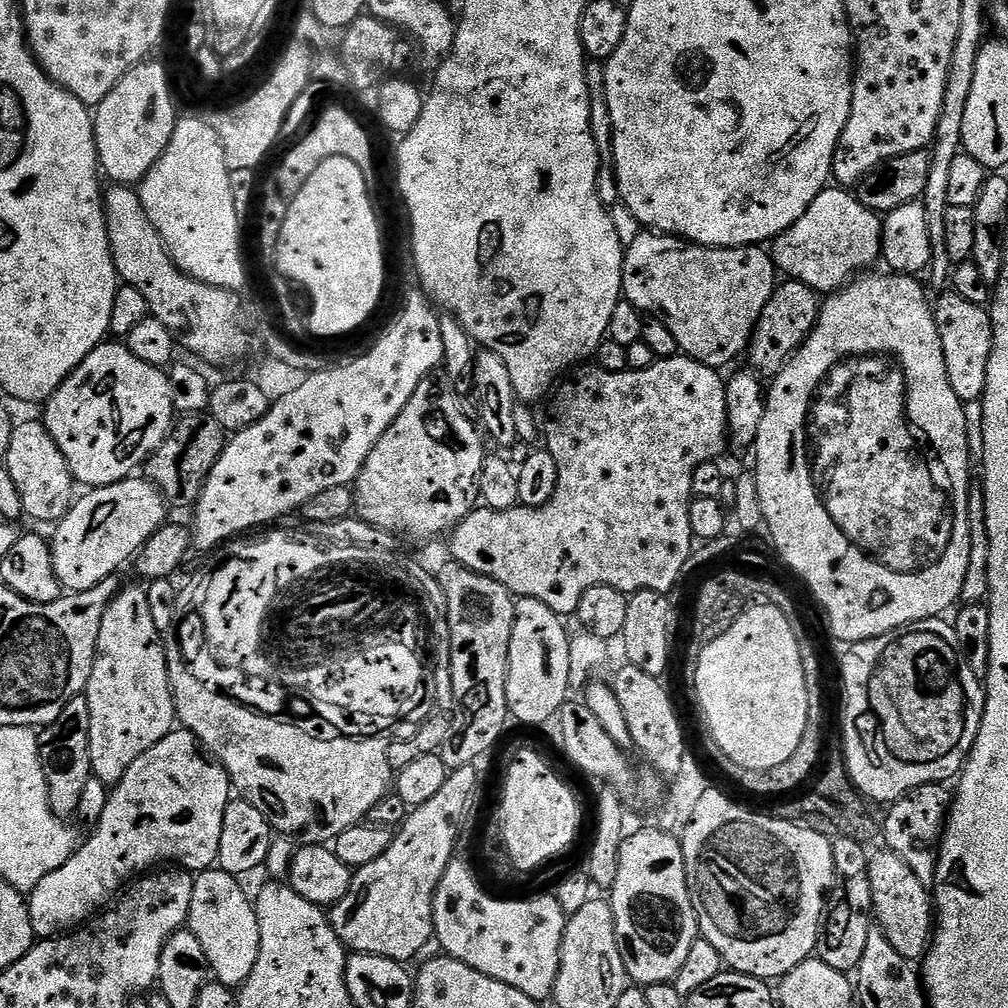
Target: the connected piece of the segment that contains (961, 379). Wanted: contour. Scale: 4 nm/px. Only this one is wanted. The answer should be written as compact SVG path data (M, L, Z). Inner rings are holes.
M954 290L934 300L938 338L942 338L942 354L946 358L946 374L954 394L965 402L979 401L986 386L986 366L992 349L992 314L985 305L966 302Z

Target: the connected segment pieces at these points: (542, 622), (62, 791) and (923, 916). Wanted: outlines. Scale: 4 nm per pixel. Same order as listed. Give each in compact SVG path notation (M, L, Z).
M534 598L516 600L514 630L510 638L506 698L513 721L520 724L544 724L559 713L569 699L572 640L564 629L565 621L550 606Z
M87 695L74 697L66 706L66 710L58 714L56 721L39 733L38 739L40 761L46 774L48 801L52 812L61 818L75 817L78 798L82 798L82 789L86 787L88 780L93 779L90 766L90 706Z
M881 850L869 859L868 878L872 895L871 915L879 931L902 958L923 961L934 935L934 900L929 885L922 883L900 858L887 850Z

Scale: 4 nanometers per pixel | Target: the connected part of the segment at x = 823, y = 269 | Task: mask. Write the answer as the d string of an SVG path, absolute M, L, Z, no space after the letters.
M840 186L825 188L790 230L771 241L772 261L788 280L797 280L818 294L835 294L881 259L881 217L848 192Z

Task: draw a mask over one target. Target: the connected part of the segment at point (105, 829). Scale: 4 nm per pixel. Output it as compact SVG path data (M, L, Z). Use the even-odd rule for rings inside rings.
M173 730L169 736L162 738L162 742L150 746L150 750L146 750L146 754L142 754L142 758L138 758L138 762L134 762L130 766L130 770L126 770L126 774L123 778L114 785L111 791L109 791L106 810L102 810L102 818L91 829L92 837L90 837L85 844L83 841L83 843L77 847L76 851L72 853L72 857L58 870L54 870L54 874L46 874L46 878L42 878L42 882L38 882L36 889L27 897L28 909L30 910L30 922L34 926L34 934L36 937L40 940L50 940L58 936L63 936L81 927L85 922L93 919L93 917L95 917L97 913L99 913L101 909L103 909L105 905L107 905L109 901L125 887L125 885L135 881L141 874L147 873L157 866L163 865L160 864L163 860L172 860L168 862L193 874L209 871L209 869L211 869L220 859L222 818L226 818L226 806L228 805L228 801L233 799L233 796L234 789L232 787L232 781L228 778L228 772L220 763L209 757L193 732L187 730Z

